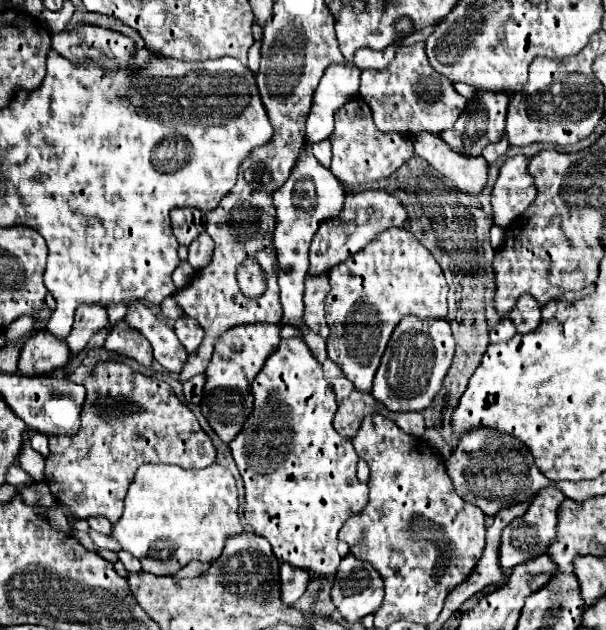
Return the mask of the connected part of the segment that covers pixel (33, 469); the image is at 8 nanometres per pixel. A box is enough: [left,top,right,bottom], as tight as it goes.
[19,432,45,482]

